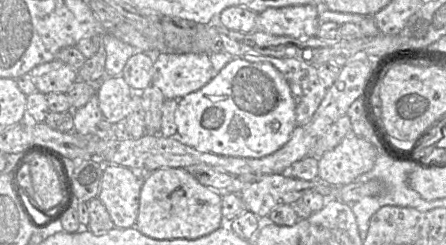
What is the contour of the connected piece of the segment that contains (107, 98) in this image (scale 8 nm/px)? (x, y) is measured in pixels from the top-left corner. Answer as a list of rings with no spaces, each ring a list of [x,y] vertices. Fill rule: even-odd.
[[[121,75],[106,78],[97,90],[99,107],[104,119],[113,124],[125,120],[133,93]]]

